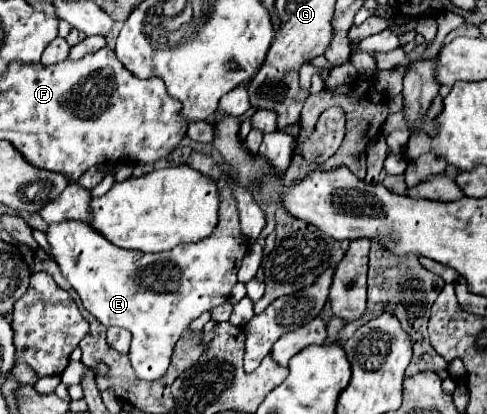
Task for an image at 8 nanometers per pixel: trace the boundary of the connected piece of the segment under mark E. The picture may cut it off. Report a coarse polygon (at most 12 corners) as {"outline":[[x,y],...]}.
{"outline":[[226,175],[222,189],[218,229],[142,253],[86,221],[46,229],[84,309],[132,331],[146,381],[174,343],[222,305],[248,251]]}

